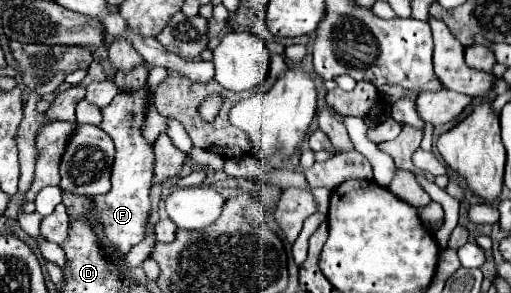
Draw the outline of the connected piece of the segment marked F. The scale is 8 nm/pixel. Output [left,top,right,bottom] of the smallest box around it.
[90,91,154,253]

